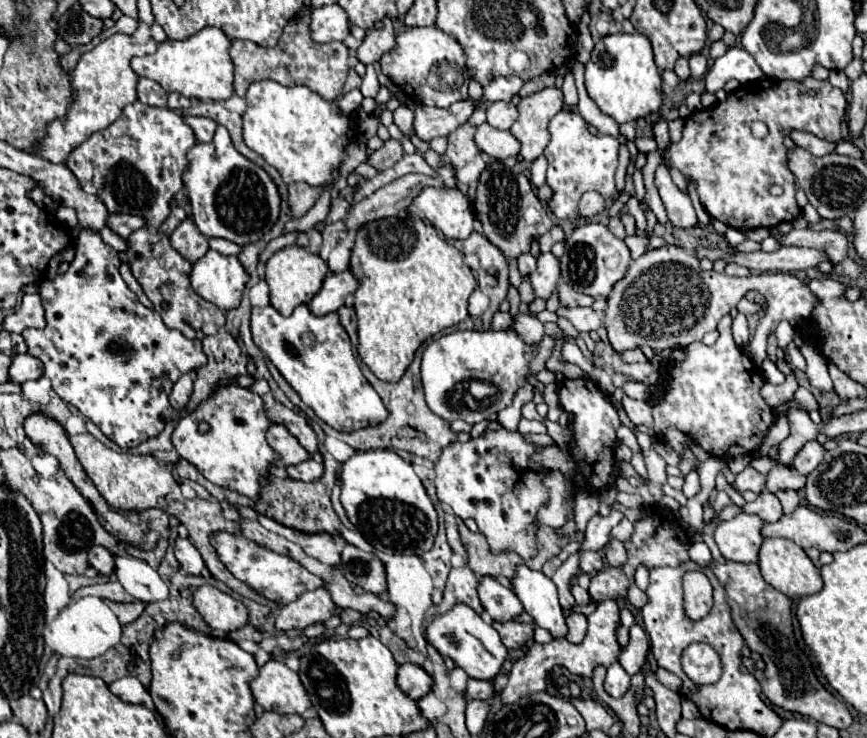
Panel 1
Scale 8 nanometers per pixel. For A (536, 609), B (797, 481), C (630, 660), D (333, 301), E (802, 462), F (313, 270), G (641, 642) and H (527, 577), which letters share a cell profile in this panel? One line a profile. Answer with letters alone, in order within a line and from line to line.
A H
B
C G
D
E
F

